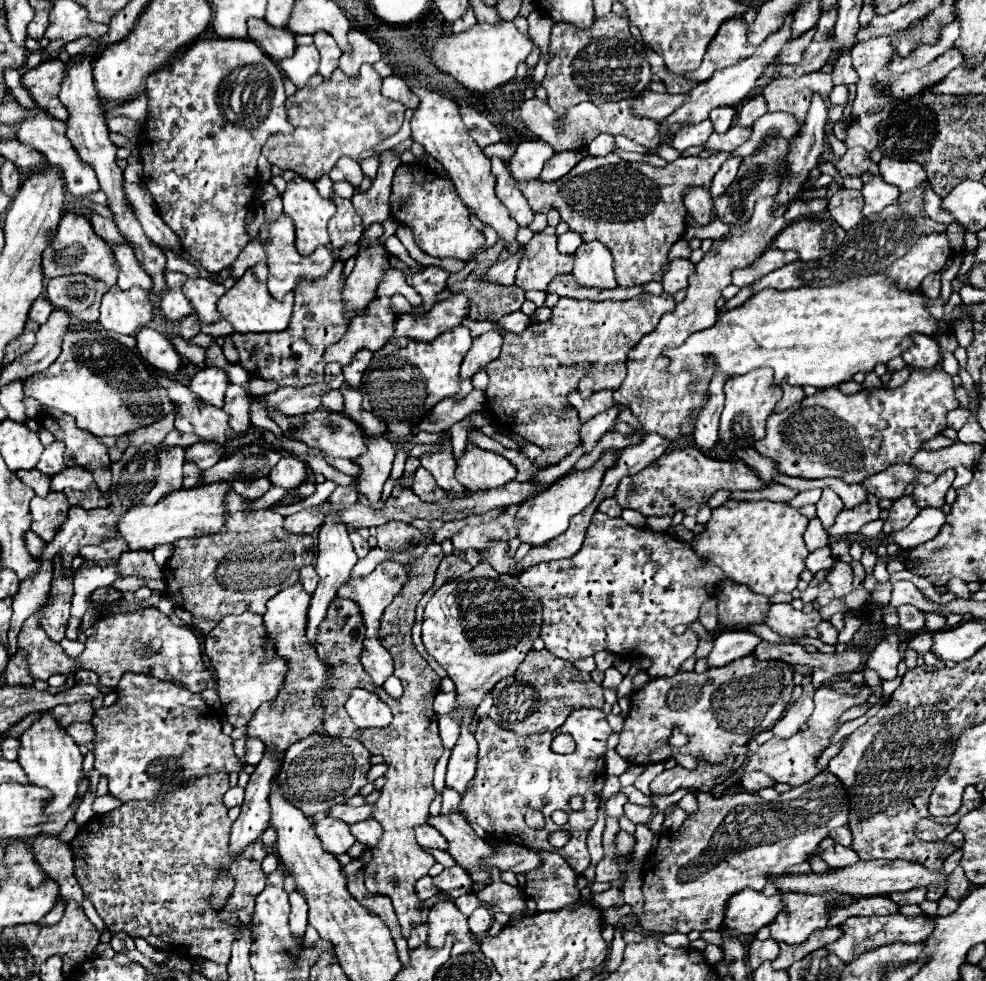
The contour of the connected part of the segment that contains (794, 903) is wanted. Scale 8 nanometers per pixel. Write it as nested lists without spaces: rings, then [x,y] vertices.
[[[784,893],[780,899],[782,899],[782,905],[784,905],[784,911],[780,911],[780,915],[768,925],[770,927],[770,937],[776,939],[778,943],[784,941],[788,945],[800,945],[810,937],[810,933],[822,929],[830,919],[830,915],[826,913],[828,911],[828,901],[822,895]]]

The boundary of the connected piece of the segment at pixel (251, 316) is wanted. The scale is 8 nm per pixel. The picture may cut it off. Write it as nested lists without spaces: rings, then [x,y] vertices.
[[[258,263],[254,267],[250,267],[232,289],[228,289],[220,301],[218,301],[218,311],[220,315],[230,321],[234,325],[234,329],[238,333],[268,333],[268,331],[284,331],[284,327],[288,327],[290,323],[290,315],[292,315],[292,303],[294,303],[294,293],[288,293],[284,297],[284,301],[276,301],[272,299],[272,295],[268,295],[266,289],[266,275],[268,275],[268,267],[266,263]]]

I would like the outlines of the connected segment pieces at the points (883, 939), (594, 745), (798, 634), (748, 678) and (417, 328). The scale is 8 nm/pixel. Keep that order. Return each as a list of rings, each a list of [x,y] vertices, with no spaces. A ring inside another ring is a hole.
[[[886,915],[886,917],[850,917],[840,925],[842,937],[838,941],[834,941],[832,945],[828,945],[826,949],[832,951],[836,957],[840,957],[844,963],[850,963],[854,957],[872,951],[876,947],[882,945],[890,945],[890,943],[920,943],[926,941],[928,935],[932,933],[934,921],[930,917],[904,917],[904,915]]]
[[[576,709],[566,719],[564,727],[560,727],[560,733],[570,733],[576,741],[576,751],[570,755],[558,755],[550,749],[554,733],[540,733],[540,735],[512,735],[510,731],[504,731],[496,727],[490,719],[482,717],[476,729],[476,739],[480,745],[478,751],[478,765],[476,775],[468,783],[466,793],[460,801],[460,813],[468,823],[480,825],[492,839],[500,843],[520,843],[524,847],[532,847],[538,851],[556,851],[562,855],[568,865],[584,873],[590,865],[590,853],[586,847],[586,837],[592,825],[596,823],[596,811],[600,805],[600,791],[606,781],[606,741],[612,733],[606,713],[602,709]],[[574,795],[580,795],[584,799],[584,807],[580,811],[574,811],[570,807],[570,799]],[[528,809],[540,809],[546,817],[544,829],[530,829],[524,821],[524,813]],[[562,809],[568,813],[568,823],[560,829],[570,831],[570,841],[562,849],[554,849],[548,843],[548,835],[552,831],[558,831],[558,825],[550,819],[550,815]]]
[[[778,603],[772,605],[766,613],[764,623],[780,637],[784,639],[802,639],[806,637],[806,629],[818,627],[824,619],[820,617],[818,609],[814,609],[810,615],[796,611],[792,605],[788,603]]]
[[[754,655],[724,667],[710,667],[700,675],[678,671],[672,677],[652,679],[644,689],[630,695],[630,713],[624,719],[616,751],[636,765],[658,763],[676,753],[704,757],[710,763],[724,761],[732,743],[746,745],[782,717],[792,689],[790,665],[784,661],[758,661]],[[674,725],[688,737],[688,745],[680,749],[668,745]]]
[[[452,293],[446,301],[434,303],[434,307],[422,315],[402,315],[396,321],[394,337],[410,337],[430,343],[448,329],[462,325],[468,317],[470,299],[468,295]]]

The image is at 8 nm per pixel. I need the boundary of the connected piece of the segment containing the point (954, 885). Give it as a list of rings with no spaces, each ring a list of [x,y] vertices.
[[[958,865],[951,874],[946,895],[961,902],[962,898],[968,893],[969,886],[970,882],[968,881],[964,870]]]

